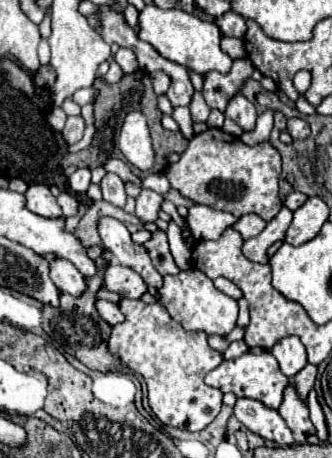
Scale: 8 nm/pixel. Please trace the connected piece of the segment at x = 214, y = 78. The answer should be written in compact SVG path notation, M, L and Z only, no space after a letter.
M245 57L245 59L235 59L227 75L217 73L217 71L207 73L205 75L205 85L203 85L205 103L211 109L225 111L229 99L235 97L243 89L245 81L251 77L253 69L255 69L253 63Z

